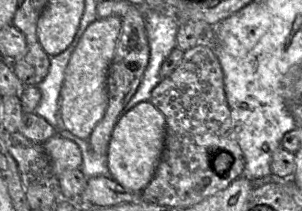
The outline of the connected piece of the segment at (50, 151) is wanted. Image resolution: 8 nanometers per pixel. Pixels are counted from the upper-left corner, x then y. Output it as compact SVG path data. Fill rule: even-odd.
M55 133L42 145L56 176L67 169L80 168L82 154L79 146L74 141Z

